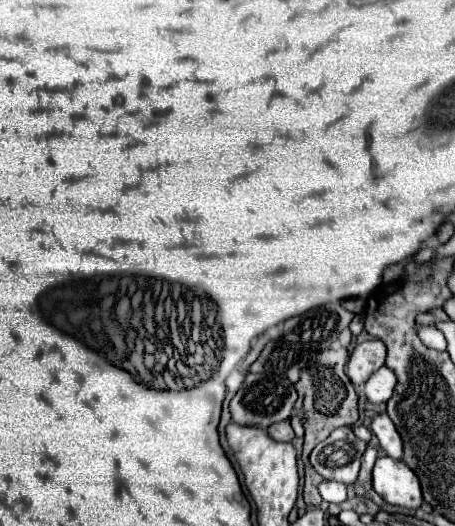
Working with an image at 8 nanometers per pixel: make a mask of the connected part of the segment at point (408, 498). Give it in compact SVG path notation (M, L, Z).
M379 456L373 468L373 488L387 504L399 508L417 510L423 504L419 478L403 460Z

